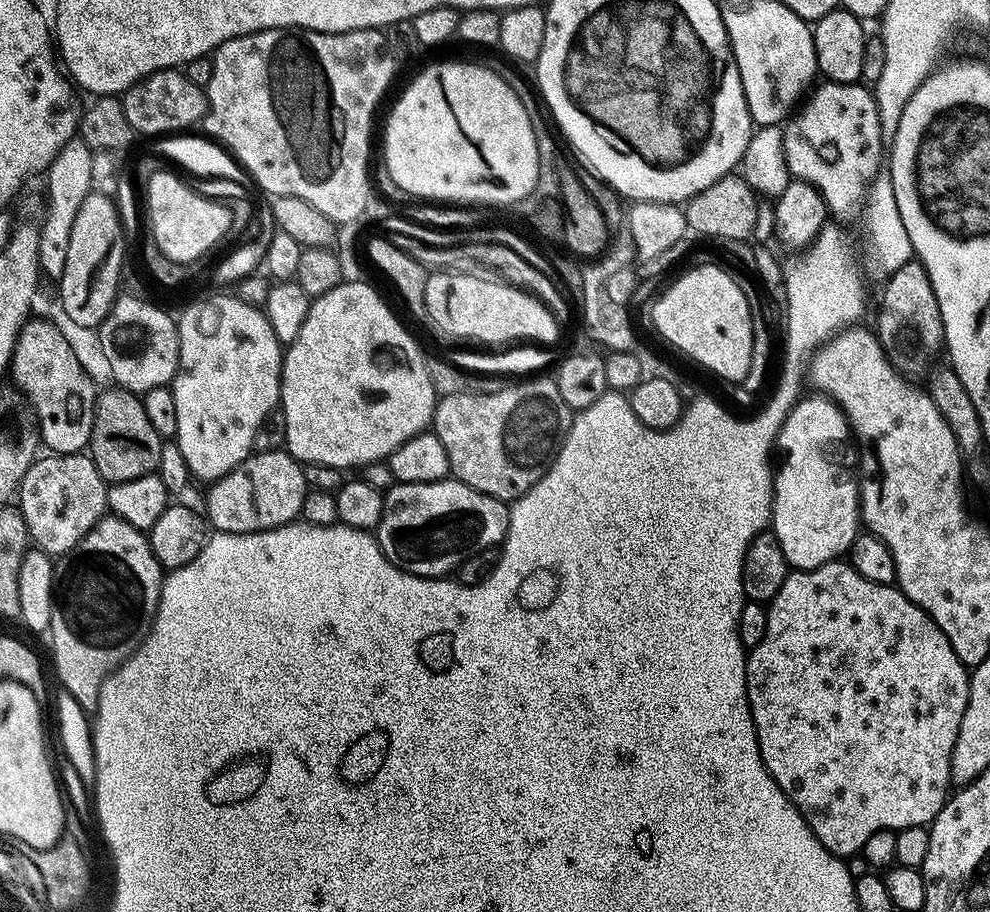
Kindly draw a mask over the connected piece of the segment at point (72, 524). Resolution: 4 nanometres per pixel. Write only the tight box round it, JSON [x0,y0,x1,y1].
[18,454,108,558]

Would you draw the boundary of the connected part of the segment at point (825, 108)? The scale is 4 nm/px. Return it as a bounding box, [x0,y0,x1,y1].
[783,82,886,217]

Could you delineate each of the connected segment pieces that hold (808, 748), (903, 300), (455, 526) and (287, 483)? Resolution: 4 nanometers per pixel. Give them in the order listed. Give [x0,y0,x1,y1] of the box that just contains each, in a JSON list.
[[746,559,970,858],[874,258,944,378],[374,478,509,578],[206,451,306,532]]

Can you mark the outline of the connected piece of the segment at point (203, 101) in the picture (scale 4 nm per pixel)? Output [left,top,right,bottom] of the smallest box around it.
[122,68,208,137]

